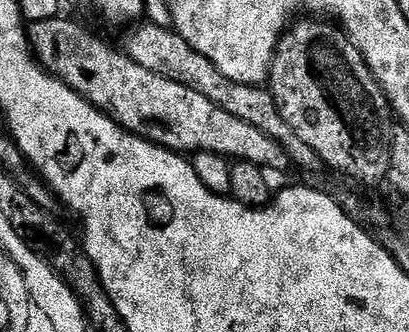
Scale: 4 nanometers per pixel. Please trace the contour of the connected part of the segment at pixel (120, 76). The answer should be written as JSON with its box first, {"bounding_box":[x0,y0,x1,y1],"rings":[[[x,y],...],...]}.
{"bounding_box":[31,18,290,172],"rings":[[[64,18],[31,24],[33,55],[45,71],[74,89],[130,133],[177,153],[213,151],[229,160],[252,163],[269,172],[284,171],[290,167],[282,144],[262,133],[262,129],[254,129],[250,121],[242,121],[242,117],[226,113],[226,109],[214,105],[210,97],[202,97],[202,93],[194,93],[194,89],[186,89],[186,85],[178,85],[178,81],[170,81],[170,77],[162,77],[162,73],[142,69],[142,65],[129,59],[123,50],[116,48],[115,51],[106,40],[99,39],[82,24]]]}

